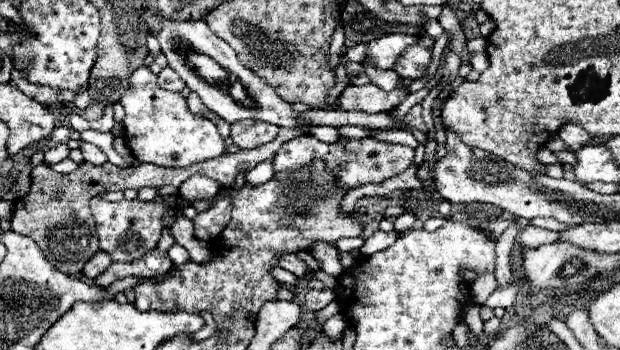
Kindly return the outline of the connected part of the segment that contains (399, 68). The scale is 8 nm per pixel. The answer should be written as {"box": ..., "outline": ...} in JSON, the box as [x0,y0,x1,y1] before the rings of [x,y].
{"box":[394,34,434,80],"outline":[[[428,34],[422,36],[424,36],[424,44],[418,44],[416,48],[408,48],[408,52],[404,52],[404,56],[400,56],[400,60],[394,64],[394,70],[404,78],[412,78],[412,80],[420,78],[426,66],[430,64],[434,40]]]}

